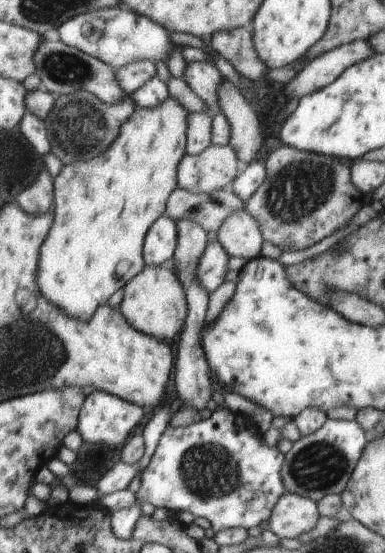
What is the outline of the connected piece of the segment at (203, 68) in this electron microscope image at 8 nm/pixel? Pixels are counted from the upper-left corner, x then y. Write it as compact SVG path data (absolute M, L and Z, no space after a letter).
M209 61L186 62L182 78L189 88L208 104L208 110L215 114L220 112L217 104L216 90L221 81L225 81L220 70Z

